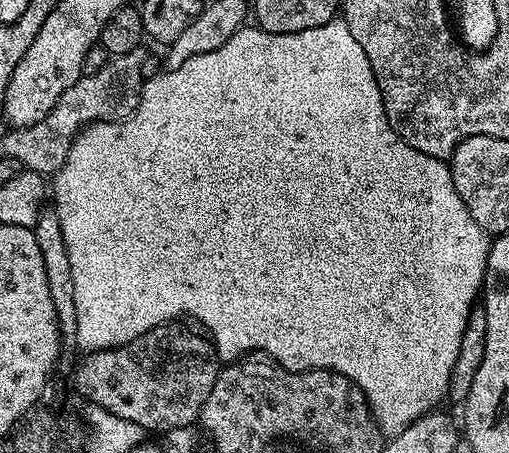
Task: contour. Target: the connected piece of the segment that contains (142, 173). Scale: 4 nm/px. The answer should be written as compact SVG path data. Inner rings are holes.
M340 17L332 19L326 25L318 25L318 29L306 29L302 33L282 33L281 35L271 35L255 26L248 25L234 33L226 41L224 47L210 52L206 57L189 59L178 69L173 71L164 69L153 80L144 81L144 87L140 90L138 109L129 119L117 119L114 123L92 123L77 135L70 145L70 153L66 161L56 170L51 180L50 199L51 202L52 199L56 202L54 210L62 225L62 235L66 237L66 253L70 253L70 270L74 276L74 309L78 317L76 343L84 346L85 352L105 352L114 347L121 347L164 323L183 320L182 317L185 315L186 318L197 319L201 323L199 326L207 332L212 346L216 348L217 360L235 361L245 353L263 353L281 363L288 371L333 371L346 377L363 393L364 400L372 409L373 419L380 426L381 436L384 437L402 433L402 429L406 429L423 415L429 414L435 408L432 406L440 398L443 400L447 396L450 369L454 369L454 361L458 361L458 345L462 345L462 333L466 333L466 321L470 317L472 308L477 306L481 298L484 274L488 268L490 236L487 231L480 228L478 221L474 221L474 217L470 217L470 209L466 209L462 197L458 197L458 189L454 189L451 166L445 160L435 159L414 149L388 124L388 119L384 115L382 93L374 77L374 69L370 69L370 61L362 45L354 41L354 33L350 33L350 29ZM268 87L272 87L272 91L276 91L276 87L284 87L284 127L276 143L276 151L268 151Z

